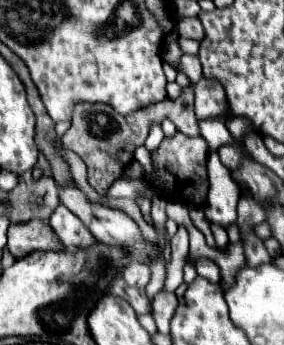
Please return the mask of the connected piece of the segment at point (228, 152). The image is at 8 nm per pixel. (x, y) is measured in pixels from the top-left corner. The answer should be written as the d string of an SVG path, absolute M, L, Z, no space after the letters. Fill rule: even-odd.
M223 145L222 148L218 148L218 154L220 154L220 160L222 160L222 164L224 164L224 166L226 166L229 170L236 170L240 167L243 149L239 147L239 145Z

